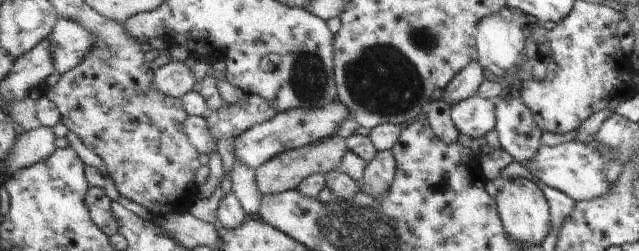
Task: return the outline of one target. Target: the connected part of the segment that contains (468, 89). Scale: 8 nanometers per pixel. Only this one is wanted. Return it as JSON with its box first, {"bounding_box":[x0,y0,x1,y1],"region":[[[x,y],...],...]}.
{"bounding_box":[443,59,485,103],"region":[[[475,59],[475,61],[471,61],[471,63],[467,63],[467,67],[463,67],[463,71],[459,71],[451,81],[449,81],[449,85],[445,87],[445,95],[443,95],[443,99],[447,101],[447,103],[459,103],[459,101],[465,101],[465,99],[469,99],[469,97],[473,97],[475,93],[477,93],[477,87],[479,87],[479,83],[483,81],[483,75],[485,73],[481,73],[483,71],[483,67],[479,65],[479,61]]]}

